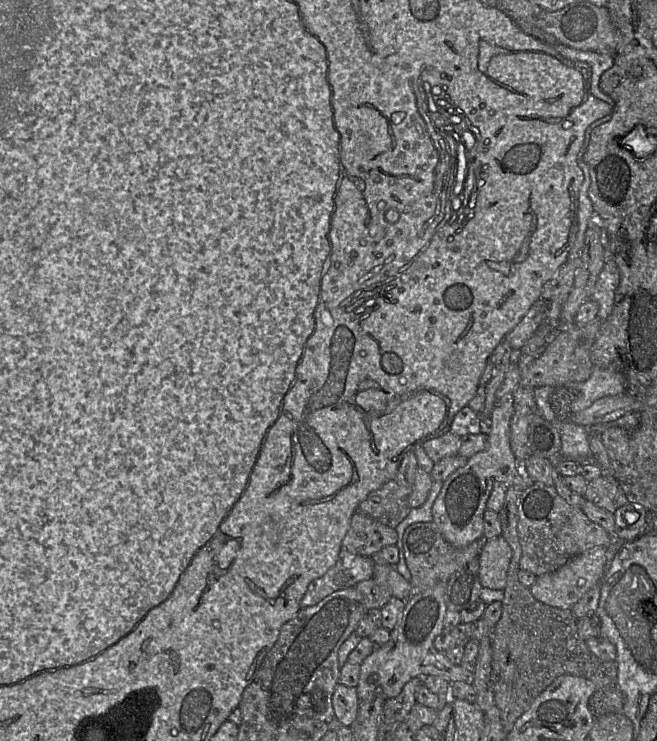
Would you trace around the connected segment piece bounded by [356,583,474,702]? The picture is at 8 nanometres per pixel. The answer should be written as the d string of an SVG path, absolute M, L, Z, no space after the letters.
M438 583L419 593L412 593L406 600L404 612L391 630L390 640L382 647L376 647L361 663L356 686L360 702L371 700L376 693L382 693L386 699L395 698L405 684L415 677L442 676L451 683L462 681L473 684L473 671L453 664L444 652L439 652L434 647L434 639L444 630L447 612L445 589L446 583Z

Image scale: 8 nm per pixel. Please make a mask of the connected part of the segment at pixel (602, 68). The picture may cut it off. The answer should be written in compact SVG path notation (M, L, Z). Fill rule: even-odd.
M538 39L550 46L552 46L559 54L561 54L563 57L567 58L567 59L570 59L570 60L575 60L575 61L580 61L580 62L585 62L587 63L590 68L591 68L591 78L590 78L590 92L591 94L596 97L597 99L600 99L610 105L614 105L614 102L613 100L611 99L611 97L607 94L605 94L604 92L602 92L599 88L599 81L600 81L600 77L602 75L602 73L604 73L606 70L610 69L612 66L613 66L613 63L614 63L614 58L613 56L611 55L607 55L607 54L600 54L600 53L597 53L597 52L591 52L591 51L582 51L582 50L576 50L576 49L572 49L570 47L567 47L565 45L562 45L562 44L549 44L547 43L546 41L544 40L541 40L541 39Z

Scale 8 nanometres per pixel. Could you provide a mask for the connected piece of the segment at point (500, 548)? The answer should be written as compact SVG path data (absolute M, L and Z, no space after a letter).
M502 535L488 539L479 554L479 577L483 587L504 590L512 549Z

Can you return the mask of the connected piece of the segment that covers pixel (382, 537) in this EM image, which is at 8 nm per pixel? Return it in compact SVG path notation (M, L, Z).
M357 509L342 546L352 554L371 557L386 546L396 545L397 540L395 528L386 526Z

